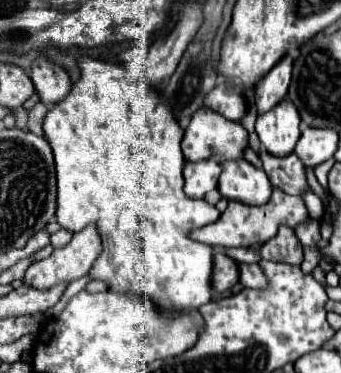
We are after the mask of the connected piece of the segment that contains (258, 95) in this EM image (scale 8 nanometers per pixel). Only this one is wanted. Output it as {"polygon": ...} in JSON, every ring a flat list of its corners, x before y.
{"polygon":[[285,56,257,84,257,88,255,88,255,104,257,104,259,116,273,110,273,106,277,106,287,96,287,88,289,88,289,82,291,82,291,66,293,66,291,56]]}

